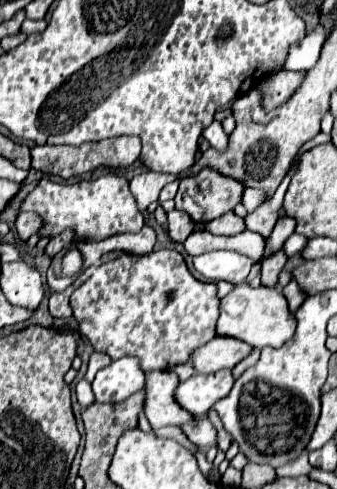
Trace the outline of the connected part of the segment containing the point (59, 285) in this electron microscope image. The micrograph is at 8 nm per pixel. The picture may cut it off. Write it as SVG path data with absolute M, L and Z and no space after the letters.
M51 262L49 270L47 270L47 284L49 284L49 288L53 292L63 292L69 284L75 282L75 278L77 276L61 276L61 274L57 274L55 272L55 262Z

